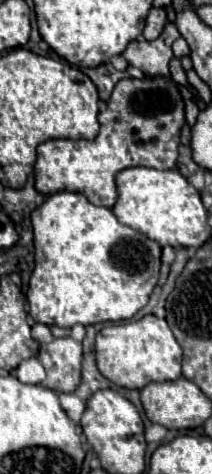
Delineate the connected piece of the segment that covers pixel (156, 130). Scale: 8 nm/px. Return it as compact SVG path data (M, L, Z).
M124 78L116 84L108 110L98 116L100 132L94 140L48 140L38 146L38 160L34 166L36 190L44 196L68 190L84 194L94 206L112 208L116 202L116 186L114 178L120 170L130 166L150 166L156 170L176 168L178 160L178 144L180 144L180 128L184 124L184 102L176 88L176 84L168 78Z

